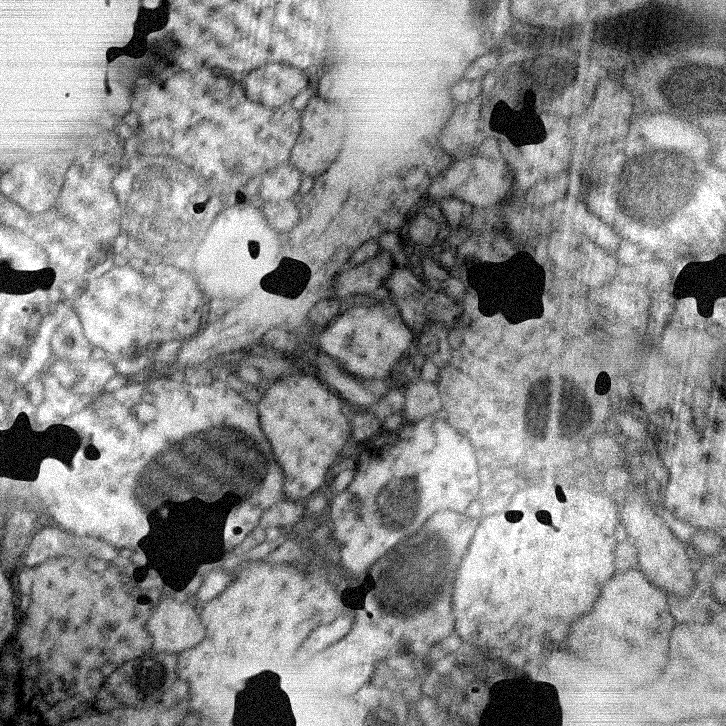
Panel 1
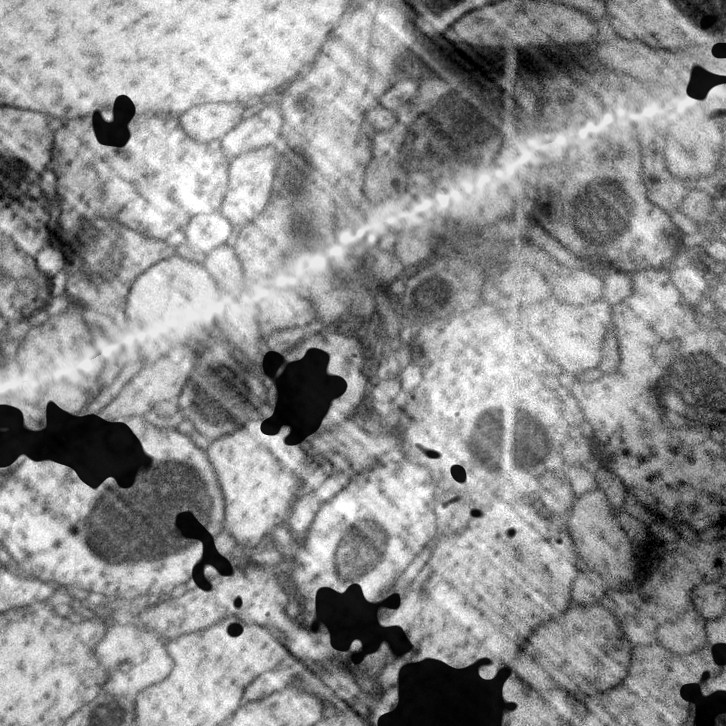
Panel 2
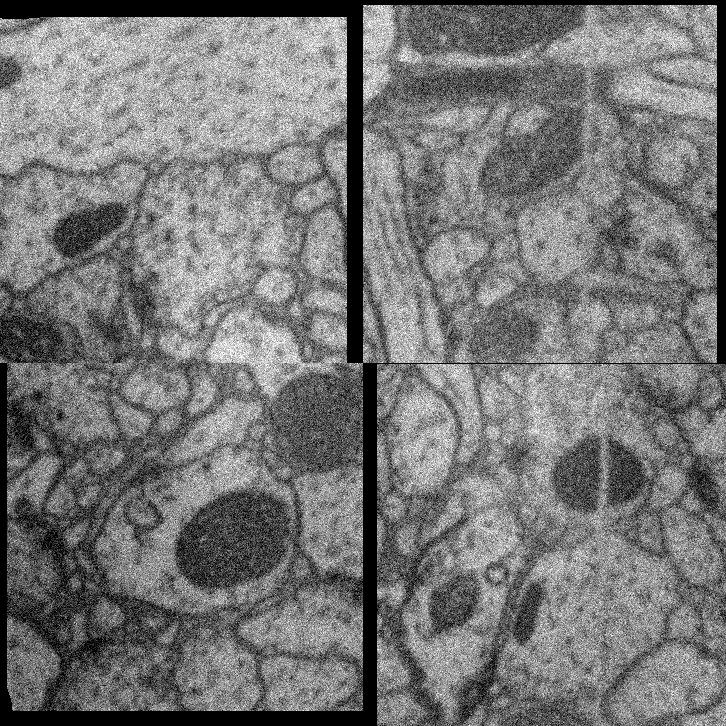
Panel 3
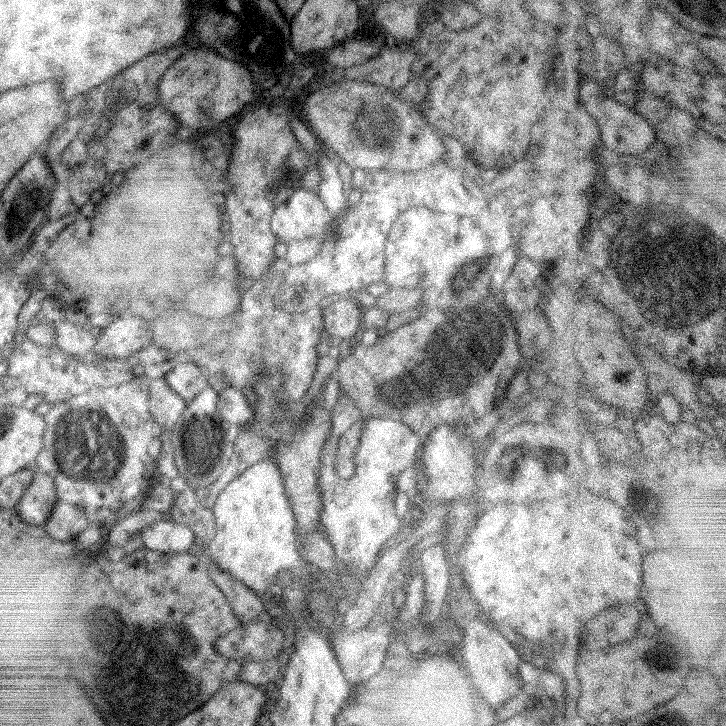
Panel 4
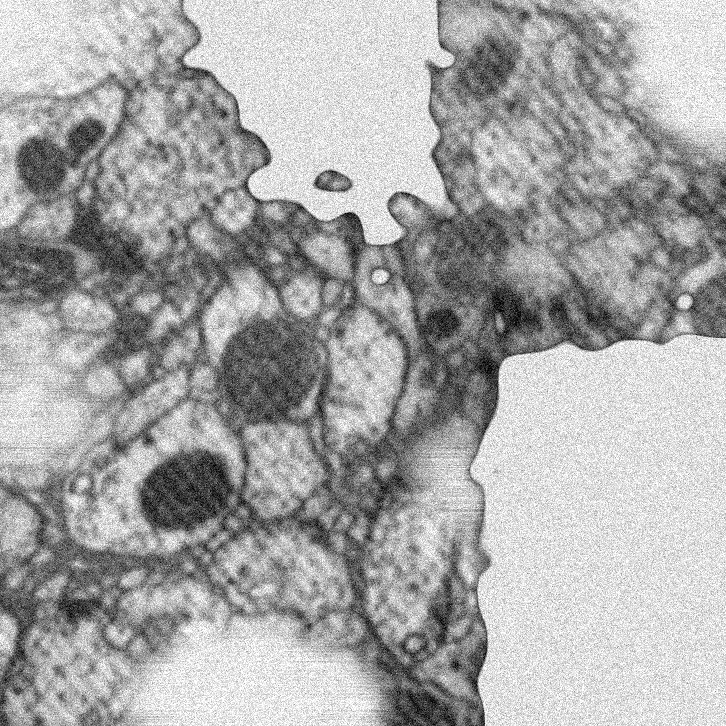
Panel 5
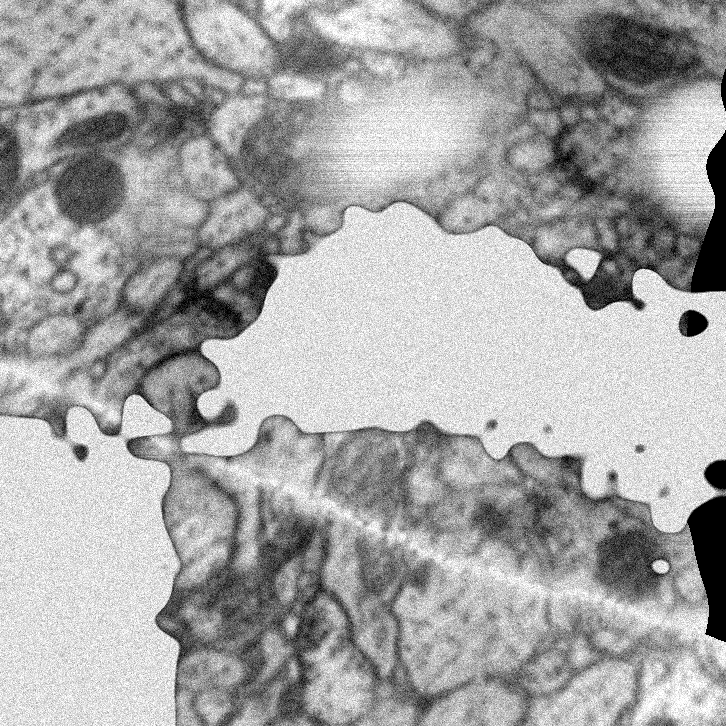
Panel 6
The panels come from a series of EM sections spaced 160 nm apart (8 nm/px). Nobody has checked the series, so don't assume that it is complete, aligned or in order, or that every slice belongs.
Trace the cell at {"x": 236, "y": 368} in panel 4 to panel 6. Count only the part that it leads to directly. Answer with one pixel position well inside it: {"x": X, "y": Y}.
{"x": 199, "y": 325}

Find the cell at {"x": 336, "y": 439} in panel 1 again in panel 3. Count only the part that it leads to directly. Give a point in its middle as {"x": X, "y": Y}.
{"x": 339, "y": 519}

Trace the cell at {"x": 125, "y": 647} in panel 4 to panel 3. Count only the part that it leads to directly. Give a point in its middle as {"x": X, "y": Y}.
{"x": 219, "y": 681}

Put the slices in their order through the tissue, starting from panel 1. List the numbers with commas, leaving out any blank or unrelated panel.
1, 2, 3, 5, 6, 4

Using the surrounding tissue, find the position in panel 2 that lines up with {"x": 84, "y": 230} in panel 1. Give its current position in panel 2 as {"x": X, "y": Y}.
{"x": 15, "y": 275}

